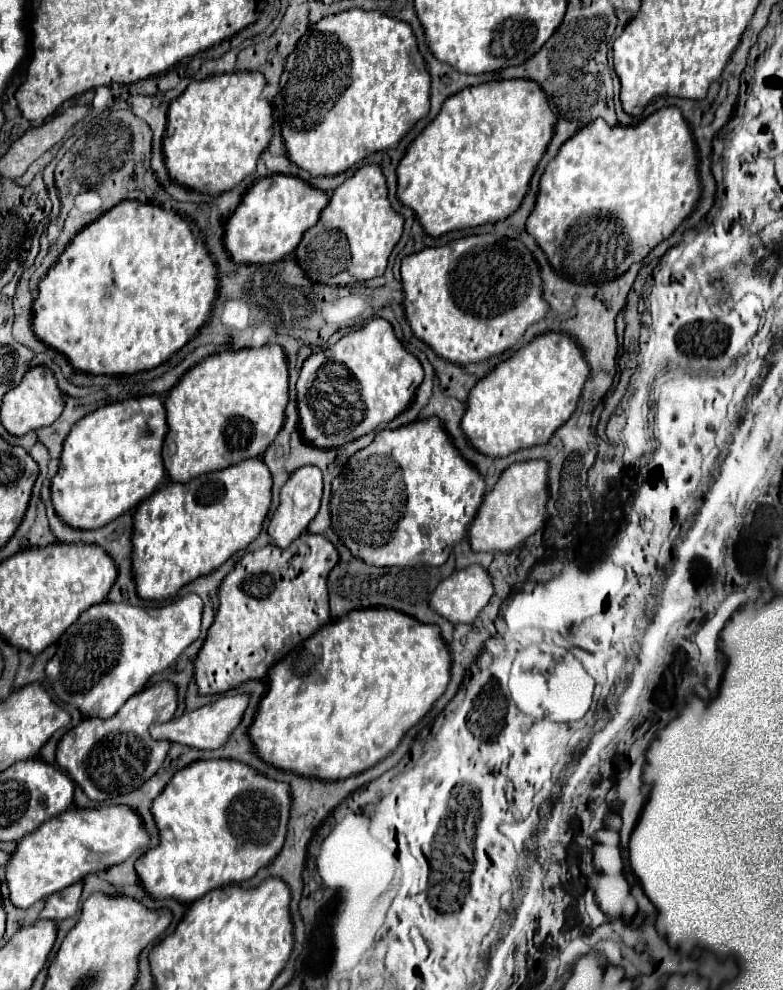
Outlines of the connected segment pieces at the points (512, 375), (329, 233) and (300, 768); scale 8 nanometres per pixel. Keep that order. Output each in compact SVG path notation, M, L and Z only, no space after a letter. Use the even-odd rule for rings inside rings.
M569 333L539 335L471 389L461 429L475 449L491 457L543 445L573 415L585 377L589 377L589 365L583 349Z
M365 165L333 191L319 223L303 235L295 251L297 263L311 281L325 285L351 285L381 277L393 247L403 235L403 225L403 215L389 203L389 189L381 167Z
M359 609L317 629L301 651L277 661L269 669L267 683L267 695L249 729L257 755L283 771L337 781L363 773L391 755L401 737L433 709L437 697L449 687L449 649L437 625L421 623L395 609ZM303 657L309 667L303 667Z

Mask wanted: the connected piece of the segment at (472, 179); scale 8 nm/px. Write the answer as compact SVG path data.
M509 79L467 87L443 103L439 115L407 149L397 167L397 197L417 213L417 219L431 237L503 221L519 209L527 195L529 181L553 137L555 123L545 91L535 81Z

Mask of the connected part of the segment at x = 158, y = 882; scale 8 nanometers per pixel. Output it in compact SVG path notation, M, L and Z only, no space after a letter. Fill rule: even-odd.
M233 759L197 761L177 771L153 801L161 843L135 865L153 899L193 903L205 893L251 879L283 847L289 825L289 785L269 779Z

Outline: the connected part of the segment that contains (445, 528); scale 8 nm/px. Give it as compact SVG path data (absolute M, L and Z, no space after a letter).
M429 417L413 421L401 429L379 431L365 449L357 451L347 461L341 475L333 479L331 519L339 539L367 565L413 567L423 563L441 567L451 553L449 549L467 535L483 497L485 479L477 467L469 465L469 461L453 449L453 441L449 441L449 433L441 429L441 421Z

